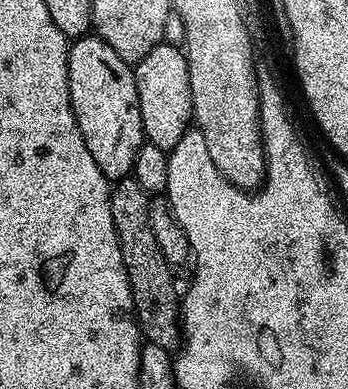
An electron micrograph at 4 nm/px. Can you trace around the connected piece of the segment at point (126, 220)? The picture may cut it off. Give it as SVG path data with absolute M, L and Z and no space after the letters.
M133 176L120 178L111 186L113 224L121 244L125 272L129 276L135 320L147 342L174 351L181 342L181 290L175 287L172 263L161 252L157 236L153 236L153 228L149 224L151 199L152 195L147 194Z

